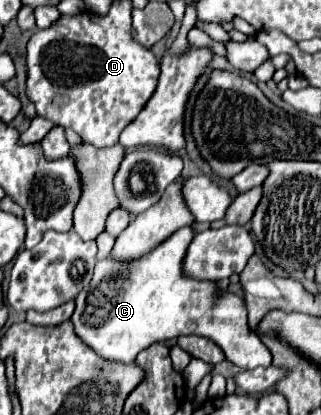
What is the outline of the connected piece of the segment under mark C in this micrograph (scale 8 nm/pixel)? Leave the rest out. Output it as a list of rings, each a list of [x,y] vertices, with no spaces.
[[[191,226],[181,228],[175,232],[175,236],[167,238],[167,242],[161,244],[159,250],[151,252],[151,256],[143,260],[135,260],[135,264],[115,264],[111,258],[99,260],[95,266],[93,280],[79,296],[75,298],[75,312],[71,316],[71,322],[75,326],[75,334],[95,350],[95,354],[103,356],[105,360],[111,362],[121,362],[121,364],[131,364],[135,362],[137,354],[149,348],[155,342],[165,342],[183,334],[191,334],[189,322],[195,322],[195,334],[211,338],[215,344],[219,344],[233,364],[237,364],[243,370],[255,370],[255,368],[269,368],[271,366],[271,352],[269,348],[249,332],[247,326],[247,310],[243,308],[243,300],[235,294],[221,292],[215,282],[197,282],[197,280],[187,280],[181,276],[181,260],[183,252],[187,250],[187,244],[191,242],[191,236],[195,232]]]

